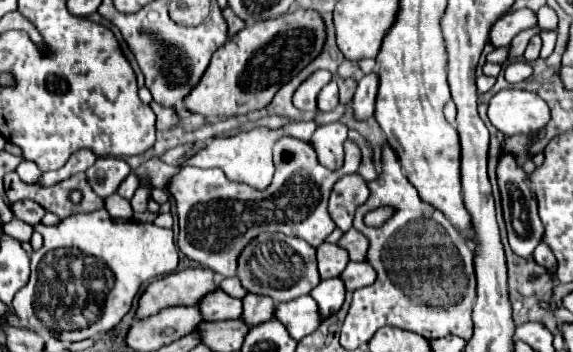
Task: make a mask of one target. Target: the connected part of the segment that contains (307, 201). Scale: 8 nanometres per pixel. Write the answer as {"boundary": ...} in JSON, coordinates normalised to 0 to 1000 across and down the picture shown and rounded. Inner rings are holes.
{"boundary":[[[492,386],[475,415],[482,494],[464,540],[447,540],[429,523],[401,517],[380,477],[314,477],[311,494],[290,528],[293,557],[300,557],[307,574],[314,619],[314,710],[332,739],[363,756],[384,784],[412,784],[415,727],[422,722],[429,693],[436,693],[436,682],[443,682],[454,659],[492,659],[499,670],[527,676],[541,699],[555,705],[586,648],[583,625],[572,608],[572,557],[583,517],[604,494],[618,494],[632,460],[632,432],[618,398],[607,398],[607,415],[600,426],[600,472],[579,489],[558,472],[551,426],[541,403],[510,386]],[[363,528],[373,528],[373,619],[356,619]]]}

